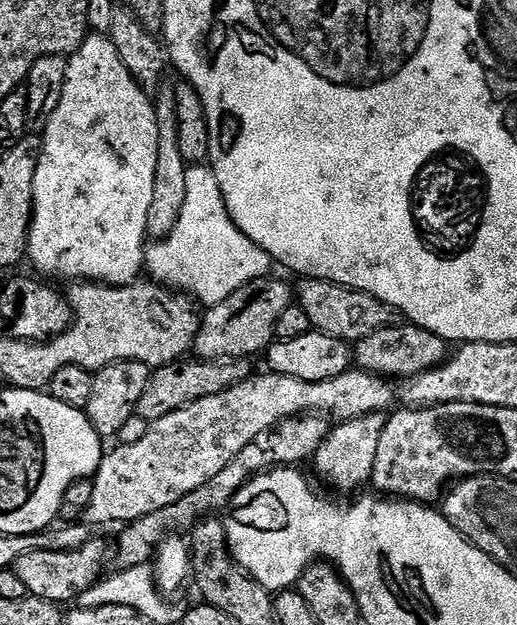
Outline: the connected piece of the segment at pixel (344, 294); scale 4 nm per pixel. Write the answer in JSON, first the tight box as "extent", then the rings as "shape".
{"extent":[297,278,392,342],"shape":[[[303,278],[298,283],[297,303],[305,310],[305,314],[309,314],[312,329],[321,334],[329,334],[329,338],[358,342],[369,338],[369,334],[388,327],[392,323],[392,309],[381,303],[375,296],[334,284],[328,280]]]}

